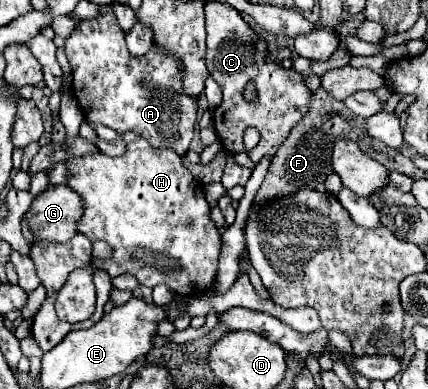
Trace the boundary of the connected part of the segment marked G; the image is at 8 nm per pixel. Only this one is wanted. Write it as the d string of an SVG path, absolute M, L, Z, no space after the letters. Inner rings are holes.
M69 186L41 192L25 214L35 240L69 242L77 234L77 222L83 216L81 200Z

